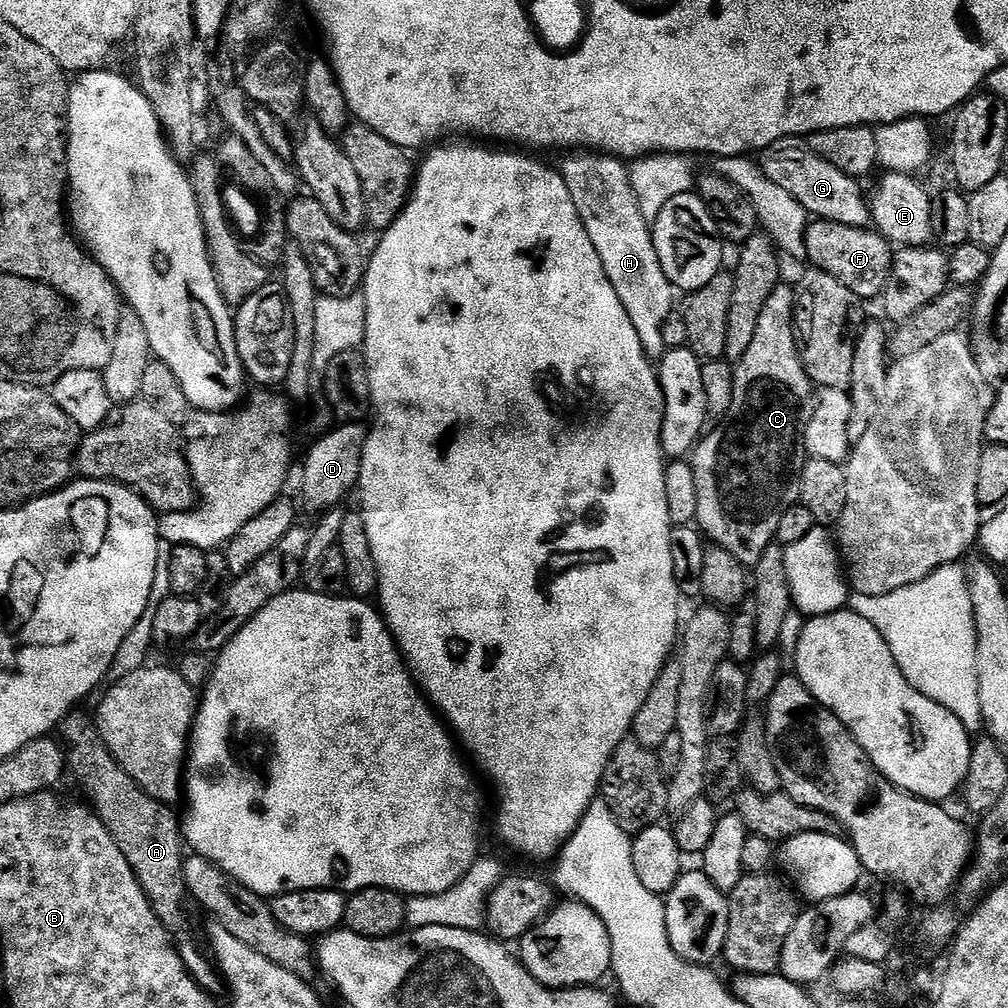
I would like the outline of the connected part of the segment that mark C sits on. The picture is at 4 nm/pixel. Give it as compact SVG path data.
M781 286L774 290L774 294L770 294L766 307L762 309L762 315L758 318L758 331L754 334L754 342L750 342L750 350L746 350L746 354L742 359L735 361L734 402L730 406L730 410L724 415L723 420L715 425L716 429L713 432L711 429L690 453L690 463L694 470L694 482L698 485L698 514L695 523L698 525L699 531L715 547L734 554L734 558L738 558L740 564L745 566L756 565L758 558L762 558L764 551L775 541L782 514L786 514L786 510L790 510L790 506L800 503L800 475L806 463L804 431L814 414L817 399L817 385L813 384L812 379L806 374L800 357L800 346L796 343L796 293L791 287Z

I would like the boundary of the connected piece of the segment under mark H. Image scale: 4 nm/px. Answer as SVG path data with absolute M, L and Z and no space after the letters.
M572 150L565 156L568 157L558 164L558 171L566 182L566 190L570 190L570 198L574 198L574 210L578 210L586 234L590 234L598 258L602 258L602 270L606 270L618 302L638 333L638 342L649 358L659 358L666 351L662 326L666 326L666 318L677 307L678 296L676 300L672 280L664 273L660 252L648 229L650 222L642 218L642 210L634 198L628 164L621 157L591 150Z

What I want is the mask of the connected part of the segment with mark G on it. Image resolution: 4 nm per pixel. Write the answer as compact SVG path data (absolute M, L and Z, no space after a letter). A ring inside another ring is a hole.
M789 138L774 142L759 153L758 163L761 170L766 174L766 178L770 178L770 182L782 186L782 190L787 190L793 198L798 198L798 202L802 202L802 206L807 210L809 217L830 220L833 224L845 224L855 228L869 227L870 204L866 199L866 192L860 189L861 185L852 177L842 174L842 170L830 166L830 162L826 162L826 158L818 158L818 154L814 154L814 150L810 150L803 139Z

